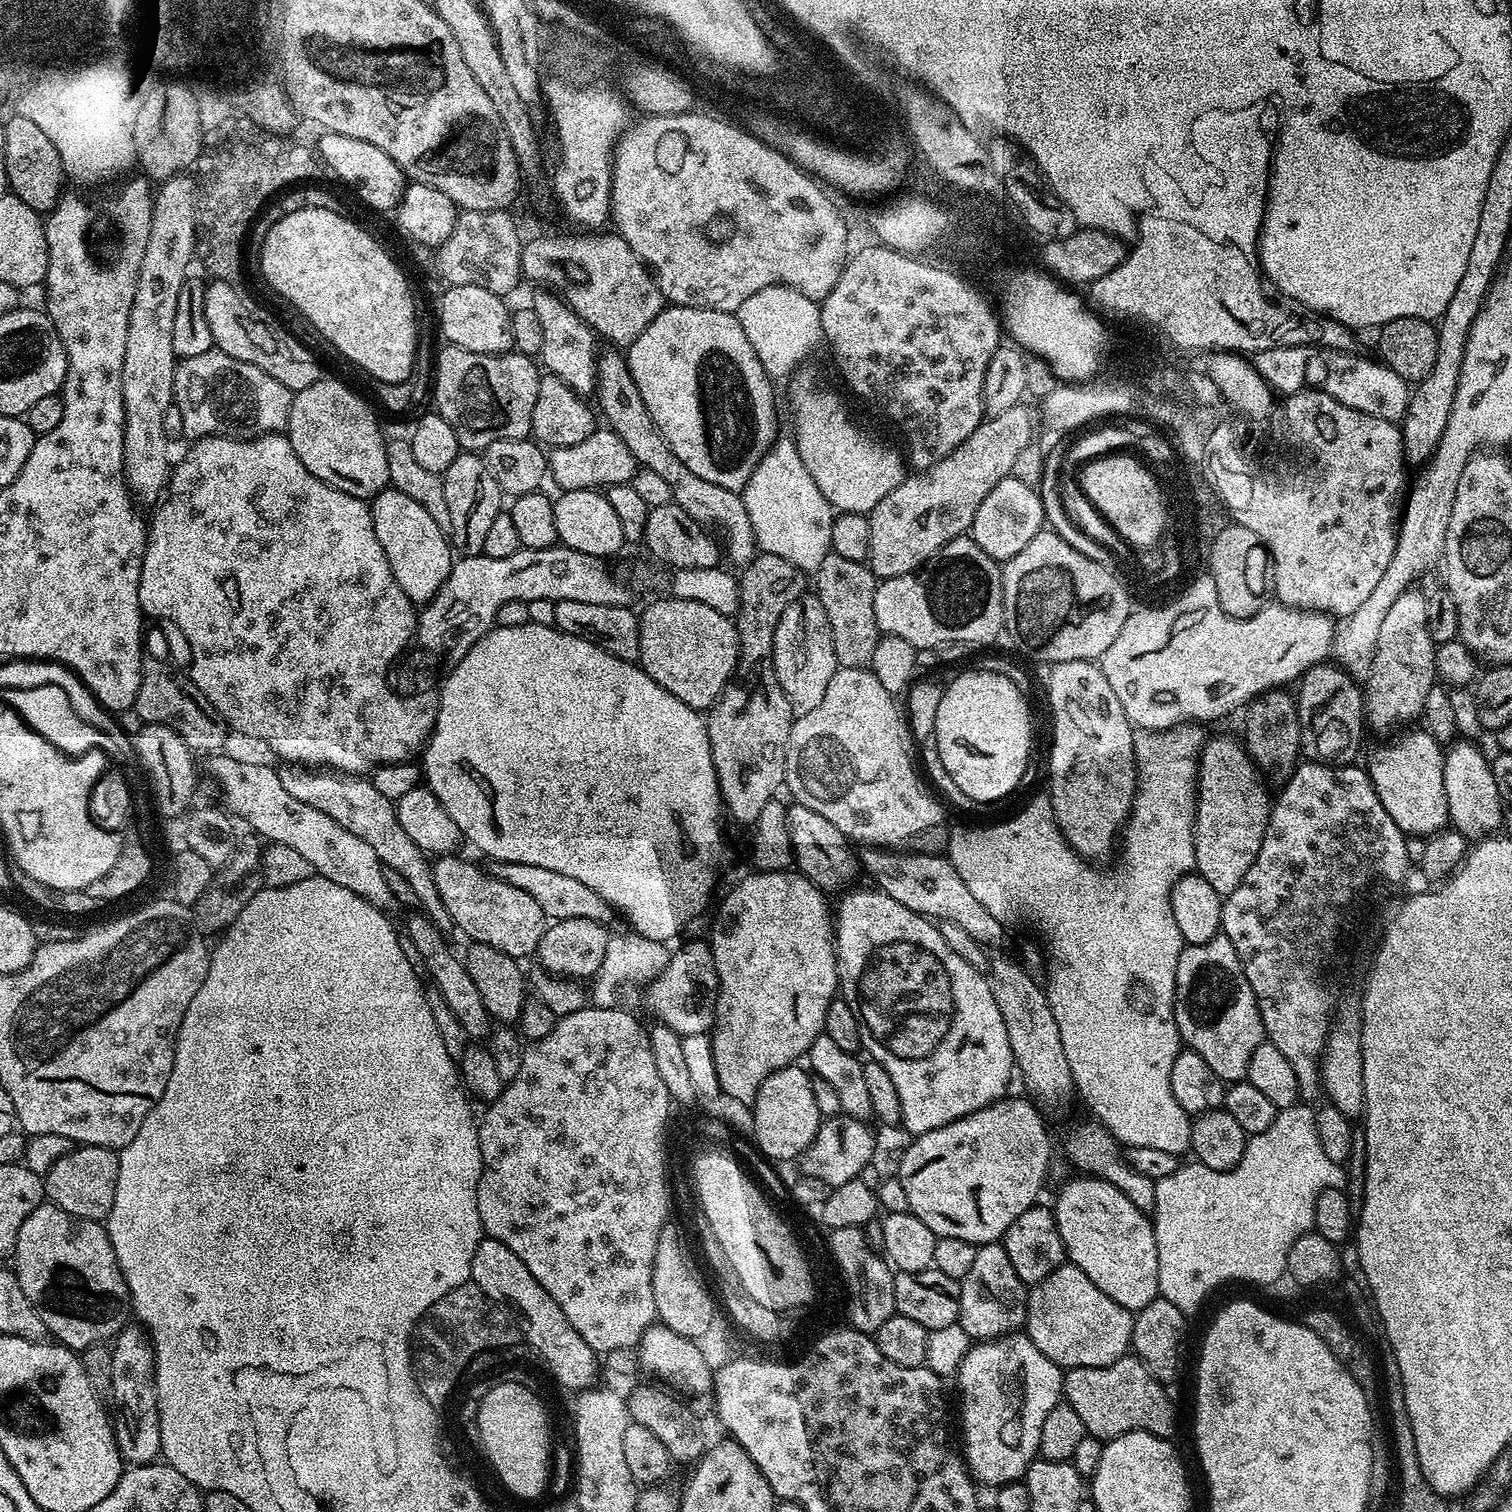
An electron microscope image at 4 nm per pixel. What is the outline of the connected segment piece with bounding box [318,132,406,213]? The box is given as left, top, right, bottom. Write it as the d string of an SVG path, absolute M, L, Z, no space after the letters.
M324 132L321 135L318 156L323 167L328 168L344 184L349 184L360 195L364 204L377 208L380 212L391 213L404 196L406 177L402 169L396 165L388 154L382 154L378 146L370 146L370 142L362 142L362 138L346 138L346 134Z

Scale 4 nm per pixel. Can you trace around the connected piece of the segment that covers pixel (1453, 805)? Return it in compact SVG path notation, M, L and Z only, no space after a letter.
M1460 738L1445 751L1444 769L1442 770L1442 782L1446 786L1446 806L1448 807L1448 819L1451 827L1457 828L1469 841L1476 842L1481 838L1487 838L1501 827L1503 822L1503 808L1505 803L1500 799L1498 782L1494 782L1492 765L1489 757L1484 757L1484 752L1479 748L1480 744L1469 742Z

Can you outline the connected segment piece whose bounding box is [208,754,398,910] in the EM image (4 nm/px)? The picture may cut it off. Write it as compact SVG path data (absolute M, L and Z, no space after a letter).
M213 755L208 768L228 803L227 811L233 817L241 816L252 827L249 829L265 841L291 846L297 854L306 858L306 862L310 862L315 875L330 882L338 882L338 886L346 886L346 890L358 894L358 898L370 902L370 906L381 910L397 907L398 903L382 878L384 865L367 842L362 842L362 838L338 826L338 822L322 814L322 810L314 810L314 806L306 806L306 802L290 798L275 767L272 769L268 764L243 764L232 756L224 755Z

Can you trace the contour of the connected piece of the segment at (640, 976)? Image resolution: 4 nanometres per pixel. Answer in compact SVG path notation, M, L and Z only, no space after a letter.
M625 930L609 935L606 942L606 958L602 958L602 966L598 966L596 975L591 977L590 1000L598 1008L618 1008L627 1005L627 1000L636 996L636 991L657 976L668 964L670 948L663 940L639 936L636 932Z

